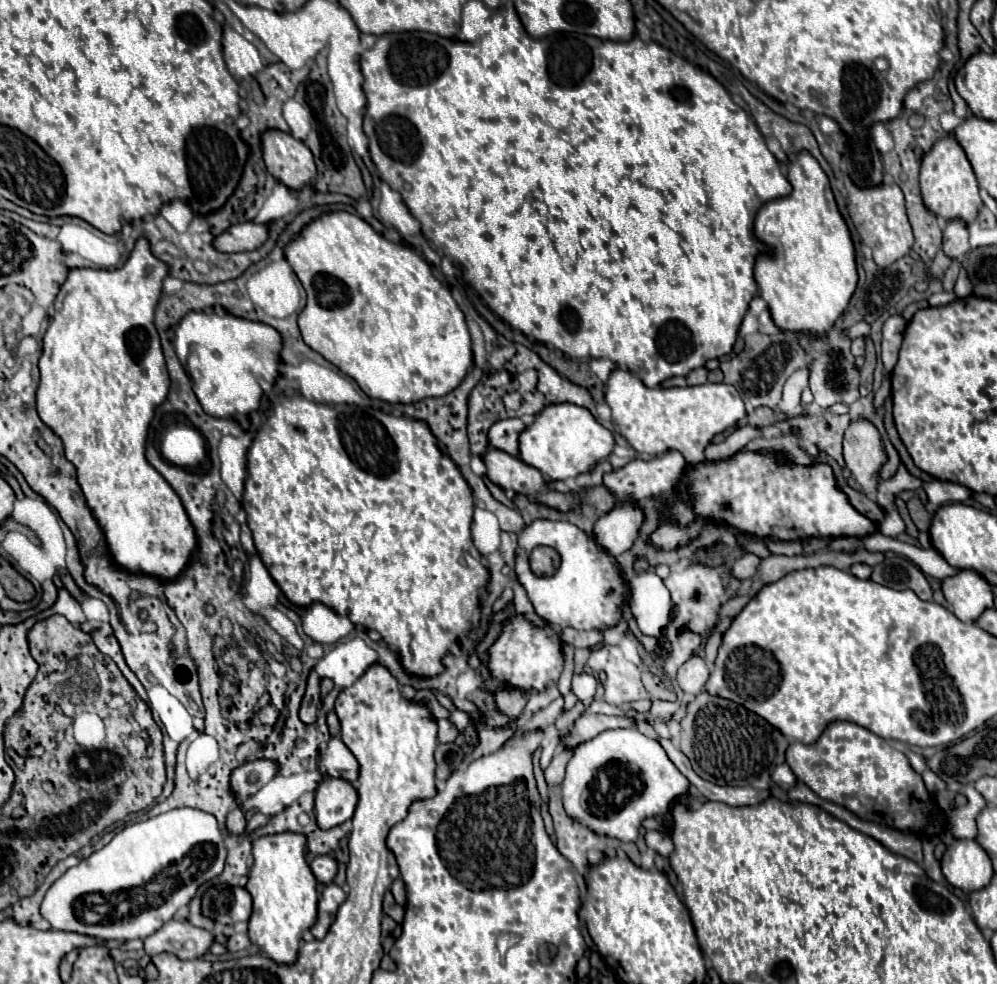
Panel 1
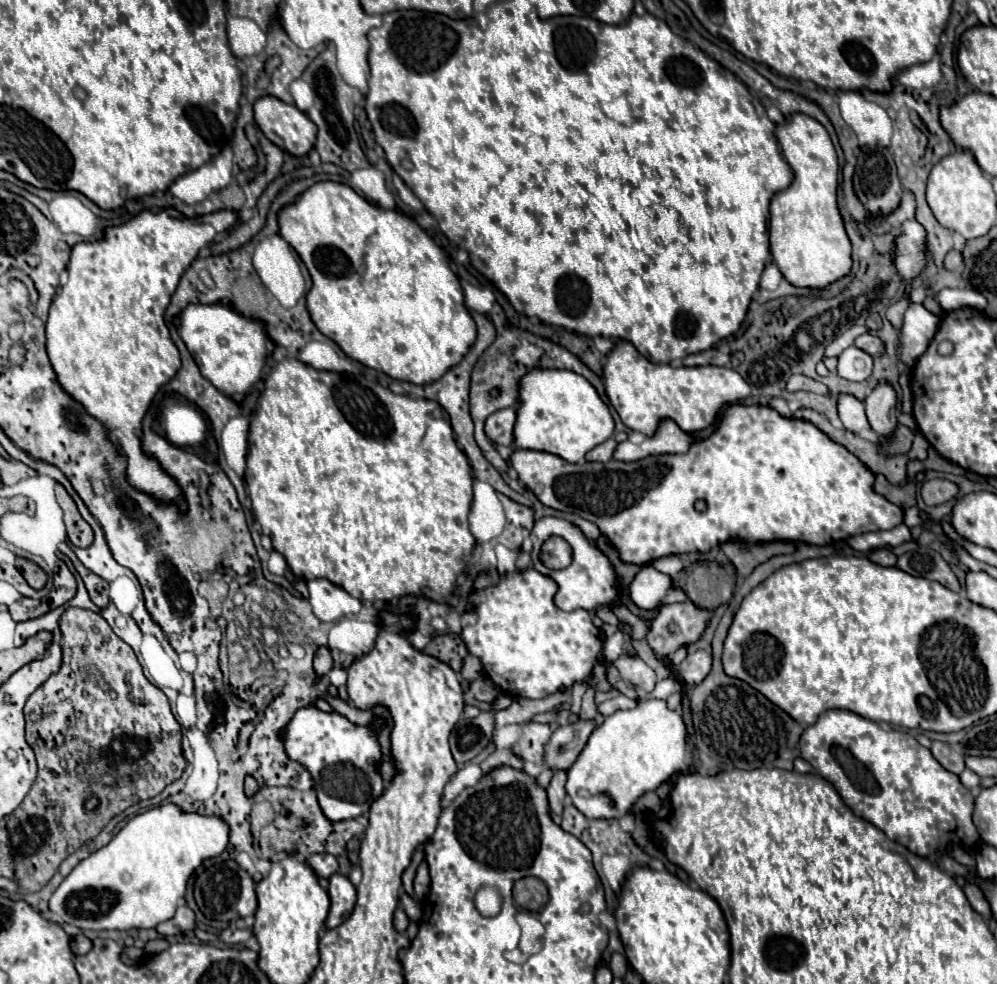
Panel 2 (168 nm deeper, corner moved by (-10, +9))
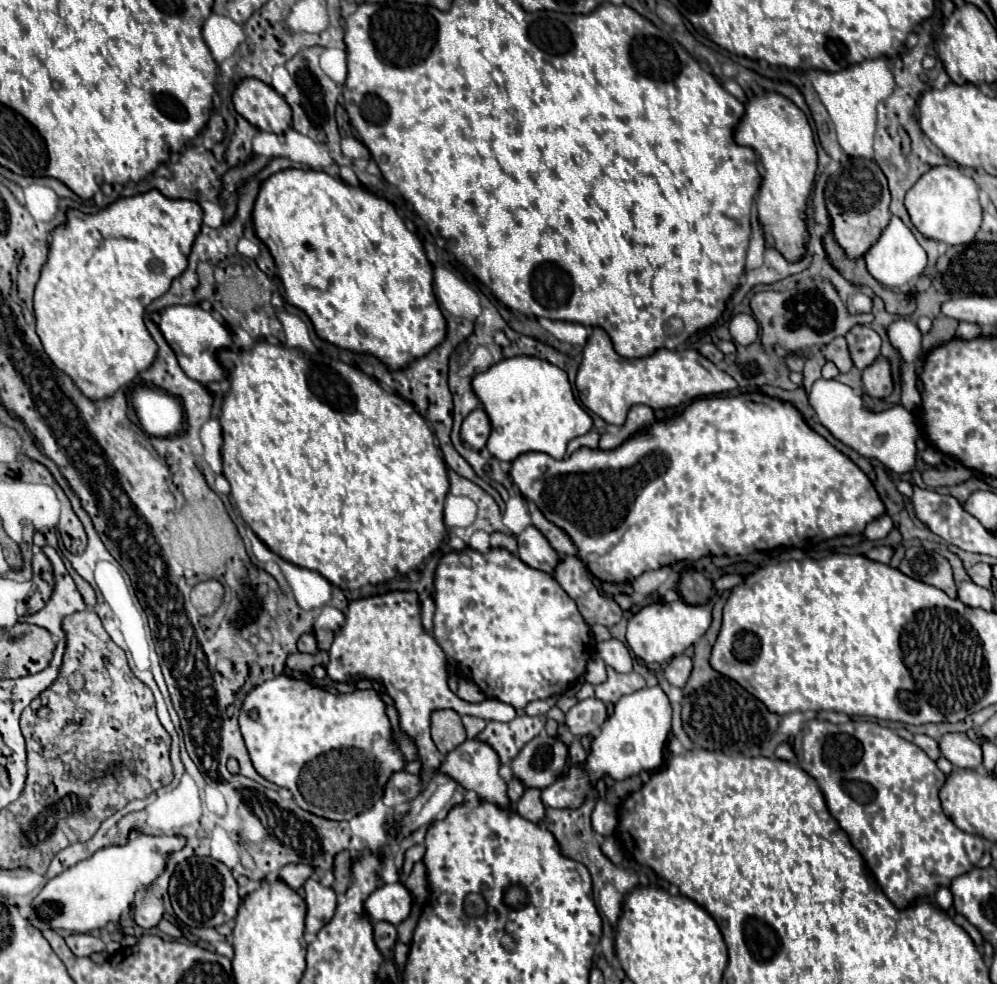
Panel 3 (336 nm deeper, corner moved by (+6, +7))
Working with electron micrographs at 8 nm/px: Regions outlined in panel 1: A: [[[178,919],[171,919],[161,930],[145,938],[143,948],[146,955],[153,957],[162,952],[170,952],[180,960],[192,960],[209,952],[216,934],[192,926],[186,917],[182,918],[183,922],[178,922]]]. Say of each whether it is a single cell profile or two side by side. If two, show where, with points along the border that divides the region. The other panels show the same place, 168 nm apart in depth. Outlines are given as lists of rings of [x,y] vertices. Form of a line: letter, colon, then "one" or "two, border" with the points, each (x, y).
A: one

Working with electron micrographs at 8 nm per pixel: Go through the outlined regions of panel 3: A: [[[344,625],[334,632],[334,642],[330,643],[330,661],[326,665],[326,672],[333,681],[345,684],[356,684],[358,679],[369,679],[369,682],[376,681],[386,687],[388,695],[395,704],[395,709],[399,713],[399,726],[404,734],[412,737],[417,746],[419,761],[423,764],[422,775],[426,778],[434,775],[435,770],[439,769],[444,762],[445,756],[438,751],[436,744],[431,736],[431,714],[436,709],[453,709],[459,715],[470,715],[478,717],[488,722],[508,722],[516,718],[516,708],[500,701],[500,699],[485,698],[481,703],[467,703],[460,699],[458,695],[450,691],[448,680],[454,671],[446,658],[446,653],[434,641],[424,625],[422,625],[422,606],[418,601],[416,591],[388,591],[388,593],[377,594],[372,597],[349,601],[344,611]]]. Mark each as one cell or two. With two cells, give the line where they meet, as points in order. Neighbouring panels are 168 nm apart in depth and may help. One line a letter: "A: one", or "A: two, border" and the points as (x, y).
A: one

